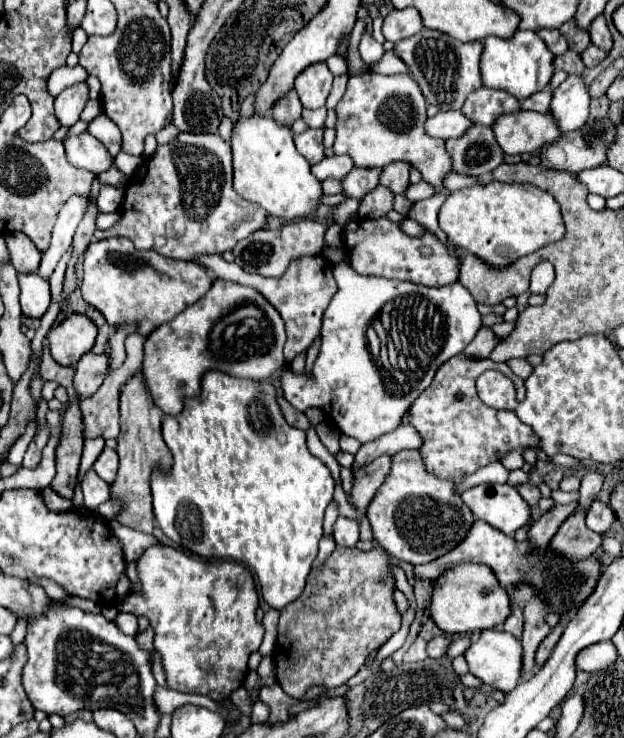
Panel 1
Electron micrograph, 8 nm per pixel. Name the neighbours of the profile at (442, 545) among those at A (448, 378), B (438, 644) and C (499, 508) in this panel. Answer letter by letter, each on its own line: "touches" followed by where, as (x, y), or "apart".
A: touches (431, 471)
B: apart
C: touches (468, 505)

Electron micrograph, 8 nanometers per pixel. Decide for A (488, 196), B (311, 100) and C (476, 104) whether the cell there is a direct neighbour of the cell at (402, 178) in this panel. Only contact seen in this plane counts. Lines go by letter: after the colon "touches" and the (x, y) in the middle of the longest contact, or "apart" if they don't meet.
A: apart
B: apart
C: apart

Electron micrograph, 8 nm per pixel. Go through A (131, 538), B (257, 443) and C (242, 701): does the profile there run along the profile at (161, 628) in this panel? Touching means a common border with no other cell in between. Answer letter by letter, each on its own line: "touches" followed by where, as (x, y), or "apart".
A: touches (144, 550)
B: touches (232, 559)
C: touches (234, 690)

